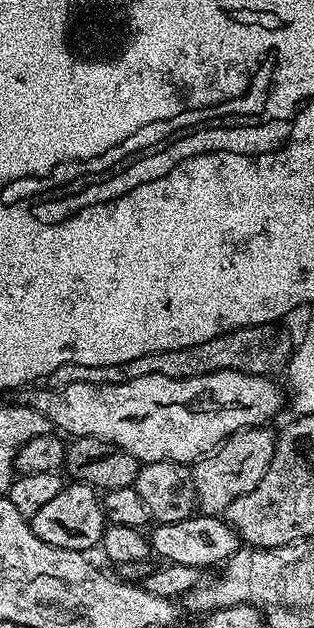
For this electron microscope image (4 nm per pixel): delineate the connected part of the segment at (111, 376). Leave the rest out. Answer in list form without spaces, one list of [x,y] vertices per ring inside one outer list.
[[[275,324],[266,326],[243,326],[240,330],[230,330],[228,334],[205,340],[205,344],[193,344],[180,350],[162,350],[160,354],[146,354],[137,360],[129,360],[124,366],[86,366],[85,364],[61,364],[51,373],[52,387],[58,388],[88,382],[98,386],[108,386],[118,382],[127,382],[131,378],[140,378],[150,374],[160,374],[170,378],[192,378],[205,376],[218,370],[236,370],[246,374],[266,374],[275,376],[290,363],[293,353],[293,338]]]

